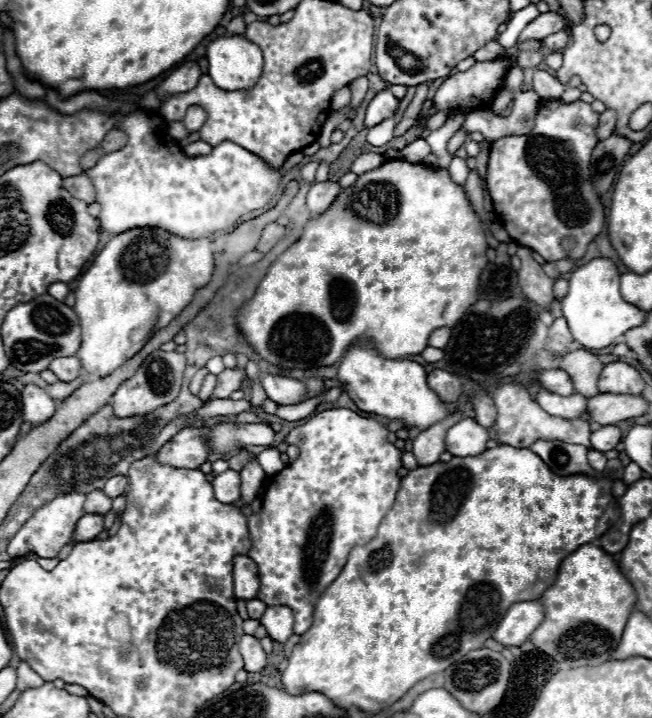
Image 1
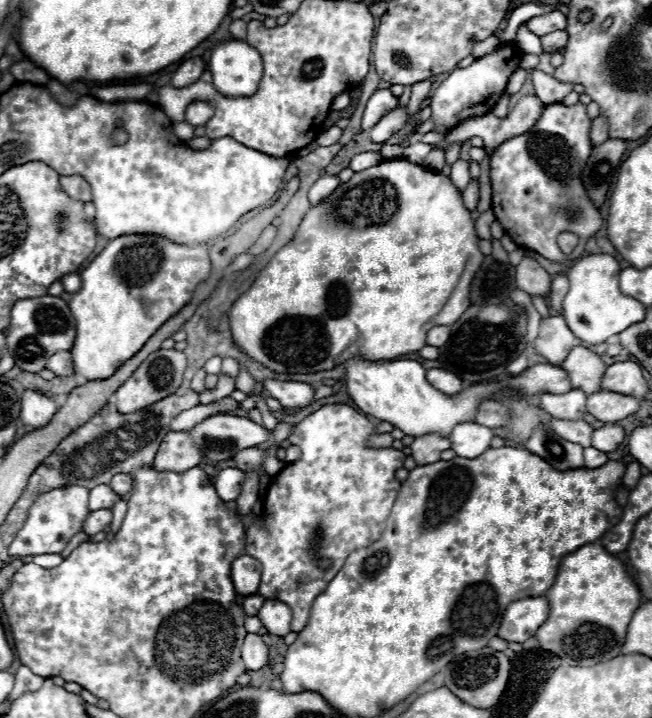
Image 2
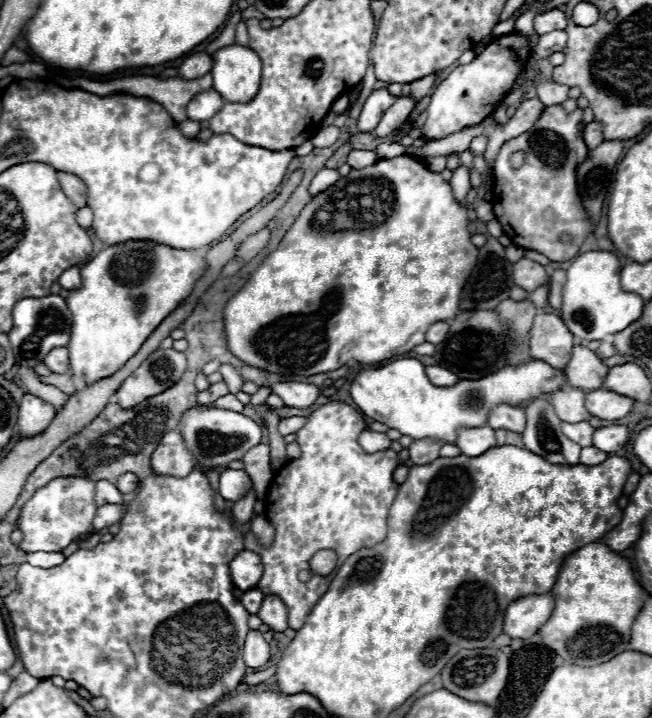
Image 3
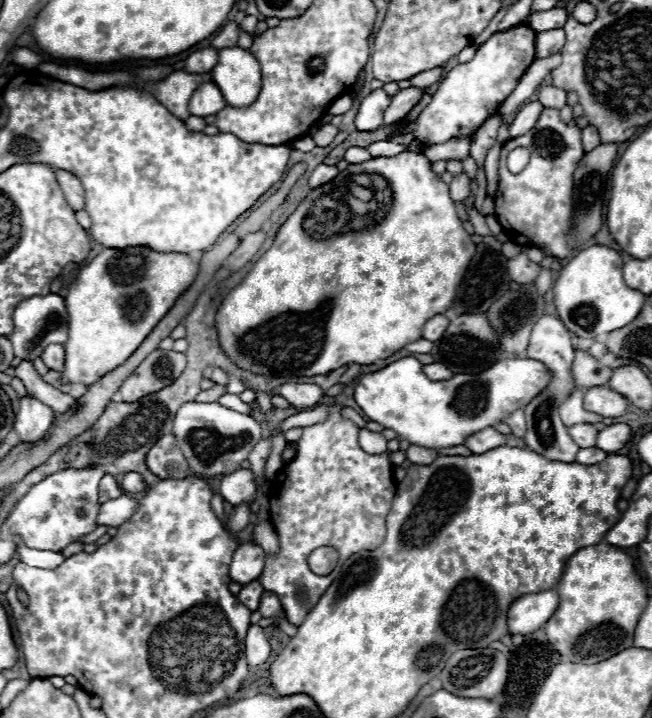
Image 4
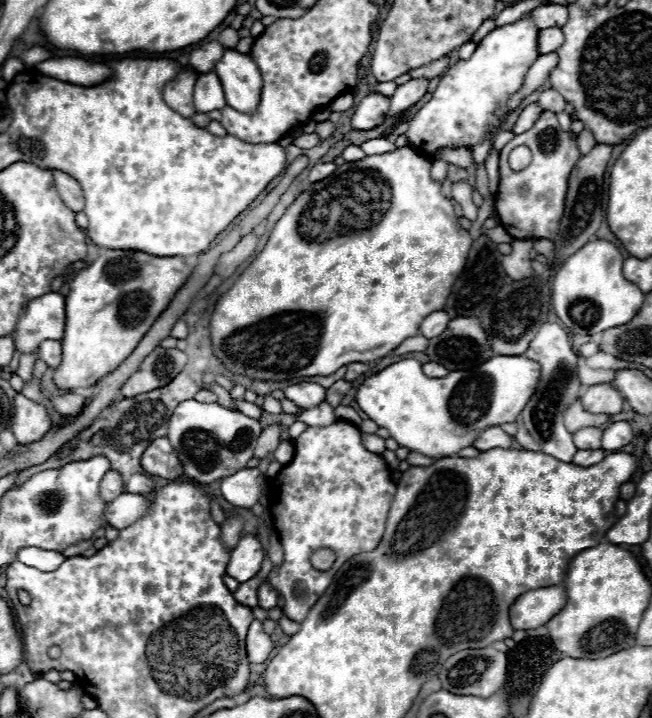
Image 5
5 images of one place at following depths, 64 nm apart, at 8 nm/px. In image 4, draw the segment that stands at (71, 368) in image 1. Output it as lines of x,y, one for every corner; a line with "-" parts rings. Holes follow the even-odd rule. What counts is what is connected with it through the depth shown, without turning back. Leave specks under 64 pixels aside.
56,344
56,346
48,346
48,350
44,350
42,354
42,360
44,364
50,368
50,370
56,370
56,372
62,372
64,370
64,346
62,344

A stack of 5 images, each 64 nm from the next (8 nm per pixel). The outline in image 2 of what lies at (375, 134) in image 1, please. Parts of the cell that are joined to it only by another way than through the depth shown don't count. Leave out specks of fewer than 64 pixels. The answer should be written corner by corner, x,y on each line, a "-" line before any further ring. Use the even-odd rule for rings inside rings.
396,108
392,112
388,112
372,130
370,130
370,140
376,144
384,144
392,134
396,134
406,120
406,108

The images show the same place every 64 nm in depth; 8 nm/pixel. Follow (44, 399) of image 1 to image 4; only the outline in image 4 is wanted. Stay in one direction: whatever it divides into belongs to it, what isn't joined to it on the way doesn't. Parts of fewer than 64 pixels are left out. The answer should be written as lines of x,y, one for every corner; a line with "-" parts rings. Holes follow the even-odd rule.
24,396
20,398
20,404
18,404
14,430
18,432
22,442
36,442
48,432
48,428
52,426
52,420
54,420
54,410
50,406
42,404
36,398

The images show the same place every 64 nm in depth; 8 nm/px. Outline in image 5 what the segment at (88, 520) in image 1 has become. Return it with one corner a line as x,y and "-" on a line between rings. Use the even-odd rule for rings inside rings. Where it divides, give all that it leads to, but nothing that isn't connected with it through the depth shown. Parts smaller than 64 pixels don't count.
124,492
116,500
108,502
104,516
112,528
122,530
124,526
136,522
136,518
146,514
146,508
148,508
148,500
144,496

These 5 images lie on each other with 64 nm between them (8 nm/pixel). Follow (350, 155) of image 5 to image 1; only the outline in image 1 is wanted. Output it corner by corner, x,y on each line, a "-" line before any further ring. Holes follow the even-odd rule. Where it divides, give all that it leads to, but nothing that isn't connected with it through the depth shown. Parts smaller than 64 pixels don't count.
362,154
362,156
358,156
356,158
356,162
352,164
352,172
354,174
366,174
366,172
370,172
370,170
374,170
374,168
378,168
378,166
382,166
386,162
386,158
382,156
382,154

